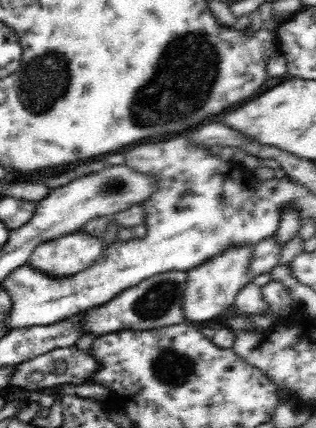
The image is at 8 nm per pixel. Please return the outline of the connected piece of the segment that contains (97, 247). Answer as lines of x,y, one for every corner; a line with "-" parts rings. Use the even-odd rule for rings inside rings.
84,228
77,229
75,232
64,234
59,238
42,242
31,253
29,265
47,273
52,277
68,277
77,274
91,266
106,248
105,237
96,236

